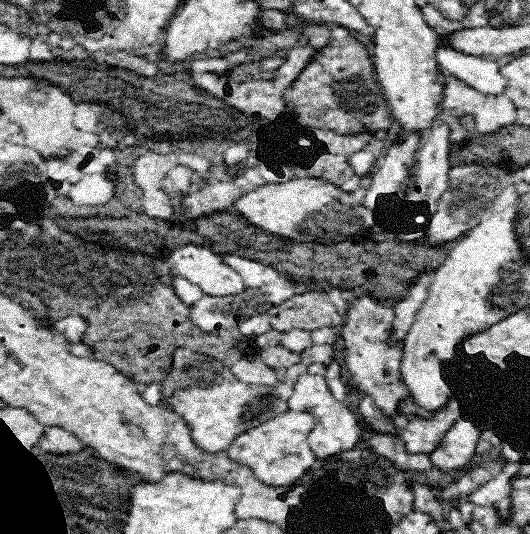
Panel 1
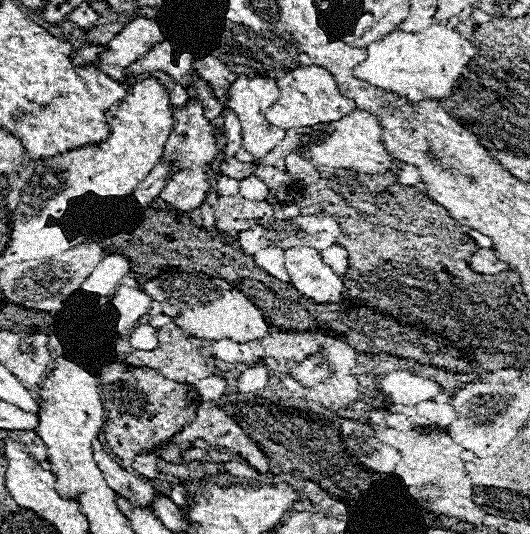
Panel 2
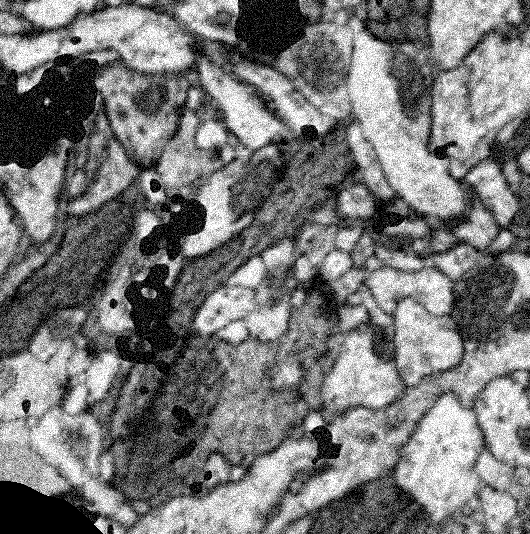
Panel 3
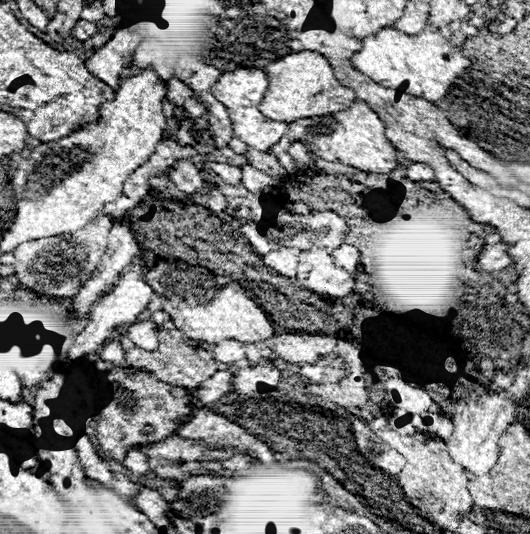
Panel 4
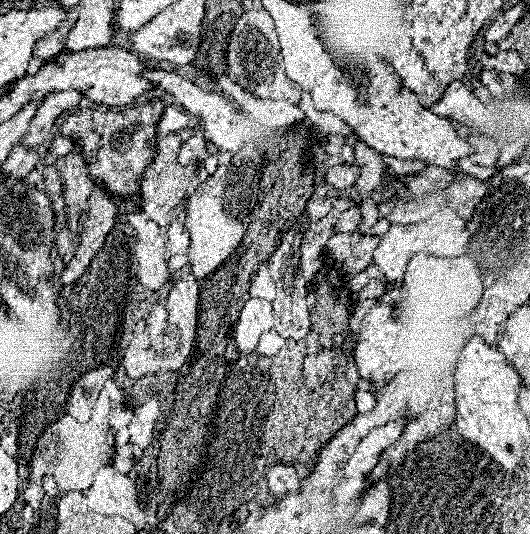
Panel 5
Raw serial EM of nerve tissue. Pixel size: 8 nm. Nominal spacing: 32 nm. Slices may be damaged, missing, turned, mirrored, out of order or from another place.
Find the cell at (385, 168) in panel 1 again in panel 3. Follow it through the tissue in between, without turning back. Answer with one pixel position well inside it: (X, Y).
(256, 130)

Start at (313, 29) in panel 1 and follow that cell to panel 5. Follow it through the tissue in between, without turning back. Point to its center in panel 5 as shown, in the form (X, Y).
(61, 145)

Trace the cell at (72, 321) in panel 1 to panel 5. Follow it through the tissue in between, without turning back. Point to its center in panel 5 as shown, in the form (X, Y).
(280, 478)

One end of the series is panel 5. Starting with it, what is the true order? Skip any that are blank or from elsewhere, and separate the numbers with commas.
5, 4, 3, 2, 1

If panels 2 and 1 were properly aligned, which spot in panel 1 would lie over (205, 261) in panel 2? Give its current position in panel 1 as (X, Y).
(326, 256)

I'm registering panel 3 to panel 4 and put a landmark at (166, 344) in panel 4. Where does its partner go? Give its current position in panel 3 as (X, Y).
(200, 157)

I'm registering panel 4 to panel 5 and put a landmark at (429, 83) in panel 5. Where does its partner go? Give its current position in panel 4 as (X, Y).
(89, 90)

